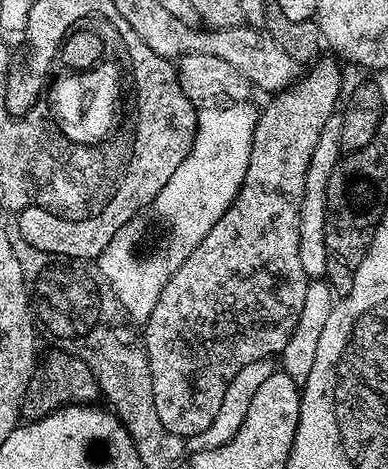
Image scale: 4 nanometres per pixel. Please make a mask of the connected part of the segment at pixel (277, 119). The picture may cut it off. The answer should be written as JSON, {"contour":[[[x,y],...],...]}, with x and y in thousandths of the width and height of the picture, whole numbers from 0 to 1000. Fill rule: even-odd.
{"contour":[[[838,126],[804,130],[789,162],[784,156],[742,188],[711,198],[696,211],[704,215],[670,232],[637,371],[626,371],[626,397],[601,424],[601,437],[554,482],[544,482],[523,516],[482,542],[451,584],[441,584],[430,610],[420,610],[420,627],[410,627],[410,644],[399,644],[399,661],[389,661],[384,680],[371,684],[369,740],[389,780],[399,878],[441,925],[526,932],[544,900],[554,900],[554,883],[564,883],[575,840],[595,834],[606,797],[647,772],[722,761],[755,699],[768,693],[802,599],[771,550],[781,397],[822,286],[832,286],[832,269],[871,237],[869,211],[879,205],[881,139],[866,126]]]}

